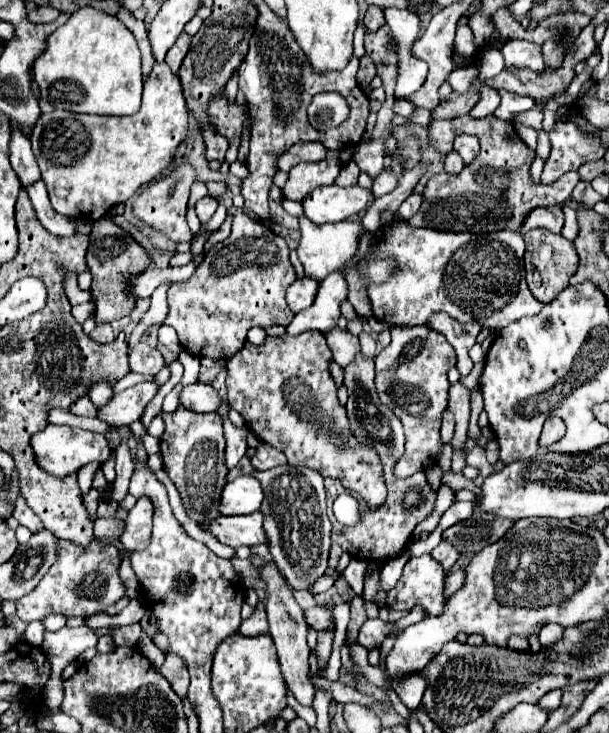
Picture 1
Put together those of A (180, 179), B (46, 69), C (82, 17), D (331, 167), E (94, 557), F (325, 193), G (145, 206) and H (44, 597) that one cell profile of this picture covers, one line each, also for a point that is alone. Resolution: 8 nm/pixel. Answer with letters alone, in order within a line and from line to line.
A G
B C
D
E H
F

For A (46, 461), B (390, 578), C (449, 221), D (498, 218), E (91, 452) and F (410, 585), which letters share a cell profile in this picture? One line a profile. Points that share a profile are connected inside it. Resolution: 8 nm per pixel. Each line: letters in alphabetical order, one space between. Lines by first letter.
A E
B
C D
F

